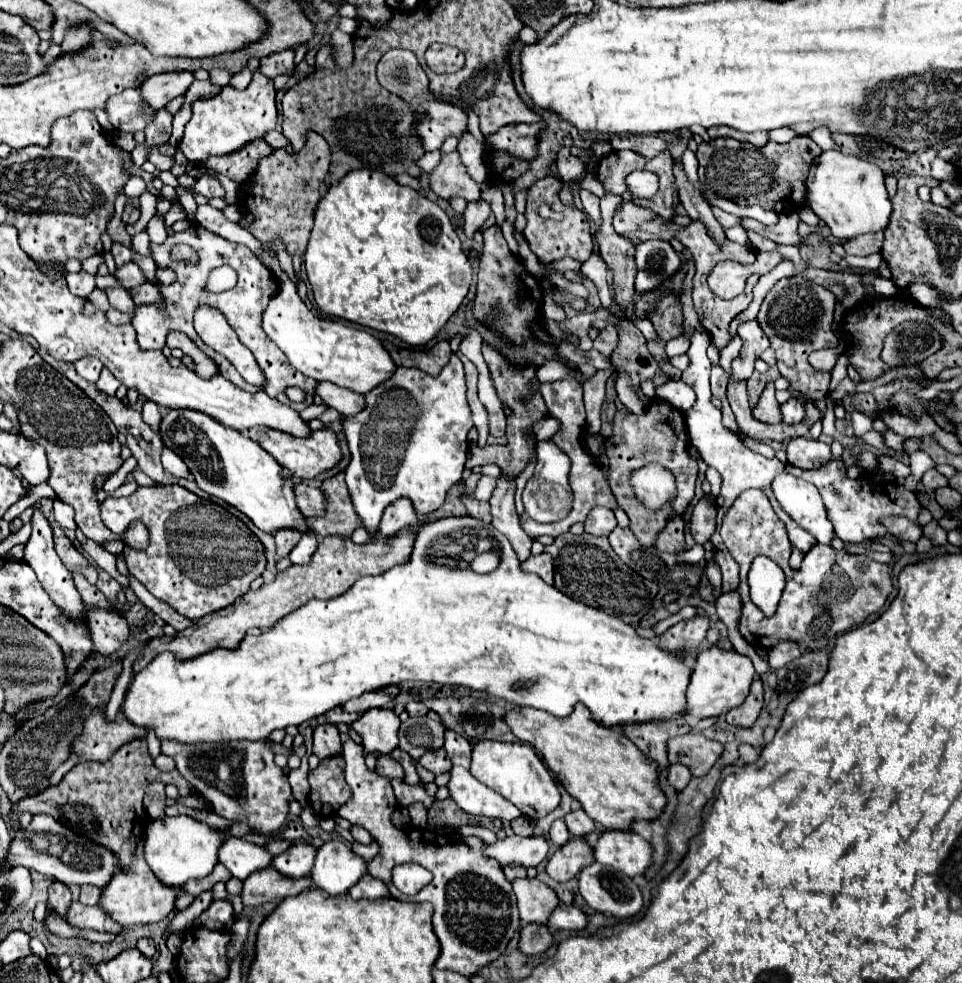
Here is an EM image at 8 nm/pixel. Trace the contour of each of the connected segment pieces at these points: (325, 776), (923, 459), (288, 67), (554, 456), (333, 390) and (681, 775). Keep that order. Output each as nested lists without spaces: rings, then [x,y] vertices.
[[[342,756],[322,760],[318,764],[318,768],[310,770],[308,780],[312,786],[310,796],[308,796],[308,804],[312,806],[312,810],[318,818],[334,816],[336,810],[344,802],[348,802],[348,796],[352,790],[346,786],[346,780],[344,780]]]
[[[912,452],[910,454],[910,470],[912,470],[912,474],[904,480],[904,488],[908,488],[912,492],[916,488],[916,482],[922,478],[922,474],[926,470],[930,470],[930,466],[934,466],[934,462],[930,460],[930,456],[926,456],[926,452]]]
[[[284,50],[284,52],[272,54],[272,56],[268,56],[268,58],[262,58],[262,60],[260,60],[260,70],[262,70],[264,76],[268,76],[270,80],[274,80],[278,74],[294,76],[294,74],[296,74],[294,50]]]
[[[550,440],[536,444],[538,452],[538,464],[534,470],[534,476],[528,480],[522,500],[524,510],[536,520],[536,522],[556,522],[564,518],[572,508],[572,490],[568,484],[568,472],[570,472],[570,460],[568,456]]]
[[[318,382],[316,394],[322,396],[322,400],[330,408],[338,410],[342,416],[354,416],[354,414],[362,412],[362,408],[364,408],[364,396],[360,396],[352,390],[340,388],[336,384],[330,384],[330,382]]]
[[[672,764],[672,766],[670,766],[668,782],[670,782],[676,790],[686,788],[686,784],[690,782],[690,778],[692,778],[692,774],[690,774],[690,770],[688,770],[684,764]]]

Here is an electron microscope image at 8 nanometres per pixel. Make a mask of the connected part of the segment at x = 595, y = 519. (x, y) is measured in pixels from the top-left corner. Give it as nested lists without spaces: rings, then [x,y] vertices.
[[[596,506],[584,522],[584,532],[592,534],[592,536],[608,536],[614,528],[616,528],[614,512],[604,506]]]

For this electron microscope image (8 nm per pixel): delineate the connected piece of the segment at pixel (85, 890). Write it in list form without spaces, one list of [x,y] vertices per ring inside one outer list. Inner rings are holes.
[[[82,886],[80,888],[80,902],[84,906],[96,906],[98,898],[100,898],[100,890],[98,888],[92,888],[92,886]]]

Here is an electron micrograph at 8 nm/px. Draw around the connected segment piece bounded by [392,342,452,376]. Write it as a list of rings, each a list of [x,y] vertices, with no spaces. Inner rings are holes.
[[[438,342],[436,346],[432,346],[432,350],[416,350],[416,352],[400,350],[400,358],[396,358],[392,352],[392,358],[396,364],[408,366],[408,368],[410,366],[422,368],[430,376],[438,376],[440,368],[444,368],[444,364],[448,364],[450,356],[452,356],[452,350],[450,350],[448,342]]]

